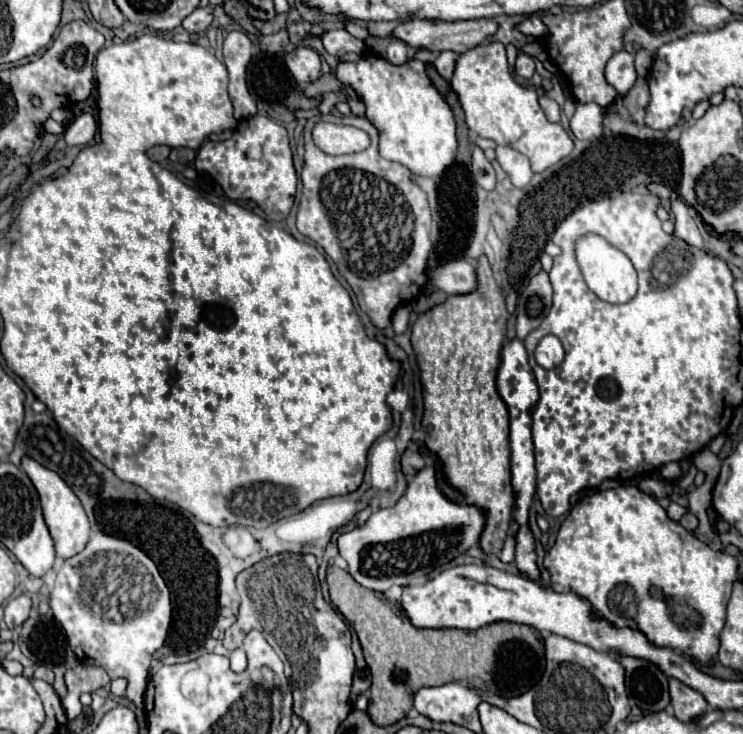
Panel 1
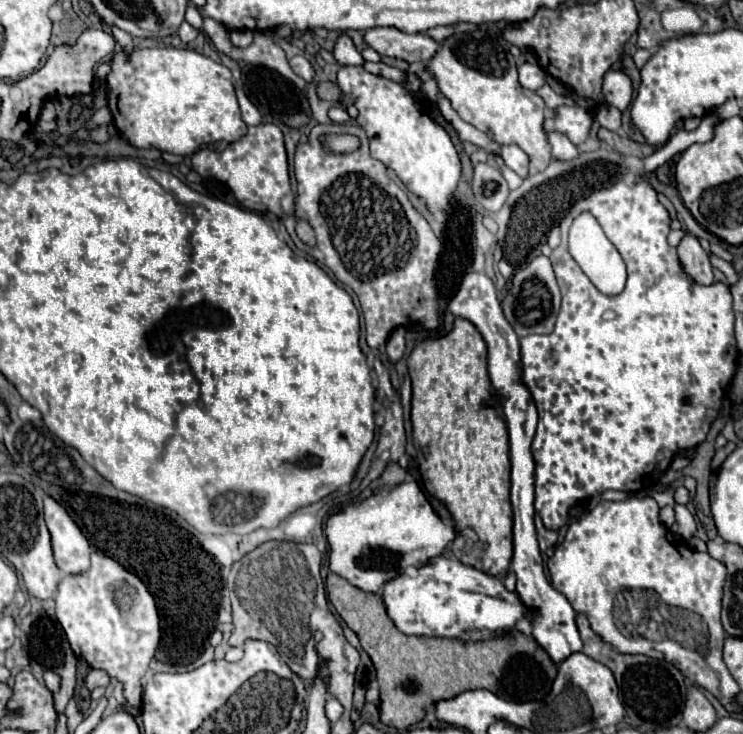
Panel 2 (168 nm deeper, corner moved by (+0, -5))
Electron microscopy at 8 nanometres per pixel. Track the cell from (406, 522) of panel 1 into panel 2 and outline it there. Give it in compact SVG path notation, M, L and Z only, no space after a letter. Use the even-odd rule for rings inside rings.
M409 479L391 489L385 497L373 493L359 503L345 505L331 513L325 523L325 535L331 547L329 569L355 587L377 593L385 581L415 571L427 563L429 557L441 555L455 539L455 529L435 515L419 485Z

